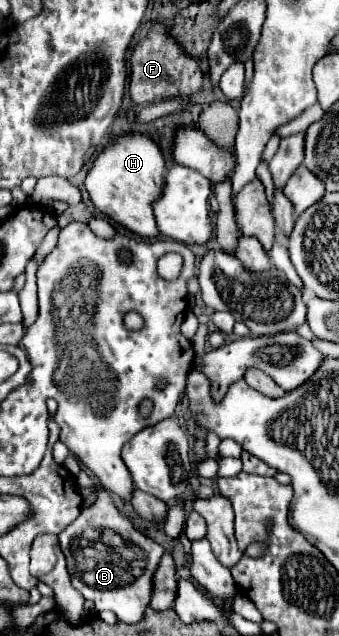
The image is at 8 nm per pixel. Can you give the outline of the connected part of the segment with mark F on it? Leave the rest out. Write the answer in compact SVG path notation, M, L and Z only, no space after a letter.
M152 24L146 40L138 42L138 46L134 48L130 64L132 64L130 98L134 104L154 102L164 96L170 96L170 98L182 96L186 100L186 98L192 98L194 94L200 94L202 90L204 74L200 66L182 52L182 48L164 32L162 24Z

